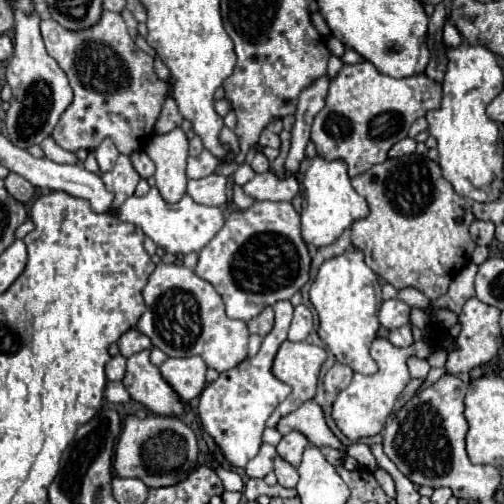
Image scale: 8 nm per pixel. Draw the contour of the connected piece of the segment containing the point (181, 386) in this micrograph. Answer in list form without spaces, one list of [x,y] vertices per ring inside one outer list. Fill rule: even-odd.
[[[197,356],[167,358],[161,364],[163,378],[173,386],[173,390],[185,402],[199,396],[201,390],[205,388],[205,372],[207,372],[207,366],[203,358],[197,358]]]

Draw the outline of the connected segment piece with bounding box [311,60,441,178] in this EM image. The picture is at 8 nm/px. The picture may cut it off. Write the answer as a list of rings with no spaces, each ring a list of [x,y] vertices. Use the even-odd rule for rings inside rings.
[[[367,60],[353,66],[343,64],[341,72],[331,80],[325,108],[315,116],[311,142],[321,158],[343,160],[353,178],[385,162],[389,148],[407,138],[411,124],[429,110],[437,110],[437,106],[441,106],[441,84],[425,74],[395,80],[377,72]]]

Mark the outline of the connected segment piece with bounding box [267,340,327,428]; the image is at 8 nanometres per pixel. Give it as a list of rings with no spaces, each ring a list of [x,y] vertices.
[[[285,340],[285,342],[279,346],[271,370],[273,370],[273,374],[275,374],[281,382],[285,382],[285,384],[291,386],[291,394],[289,394],[289,398],[285,398],[285,402],[281,402],[281,404],[275,408],[275,412],[273,412],[271,418],[267,420],[267,426],[275,428],[281,416],[297,410],[303,402],[311,400],[311,398],[315,396],[319,370],[321,370],[321,364],[323,364],[325,358],[327,358],[327,352],[325,352],[321,346],[315,346],[315,344],[309,344],[309,342],[291,342],[291,340]]]

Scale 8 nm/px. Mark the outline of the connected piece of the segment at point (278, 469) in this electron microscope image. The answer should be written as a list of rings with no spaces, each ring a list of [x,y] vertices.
[[[275,456],[275,474],[277,474],[277,480],[281,486],[285,486],[285,488],[297,486],[297,480],[299,480],[297,468],[289,466],[289,462],[285,462],[281,456]]]

